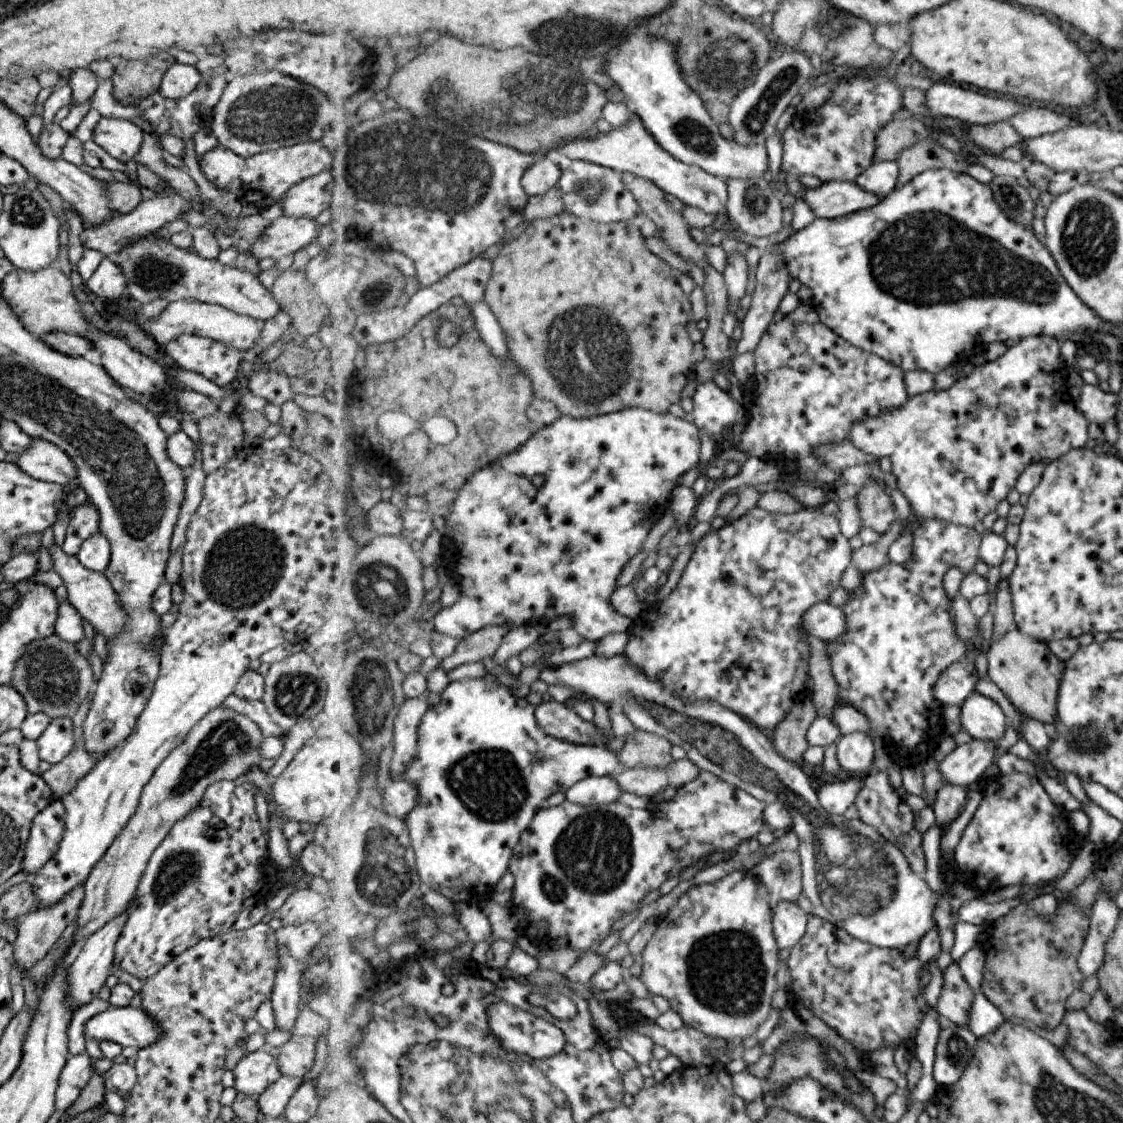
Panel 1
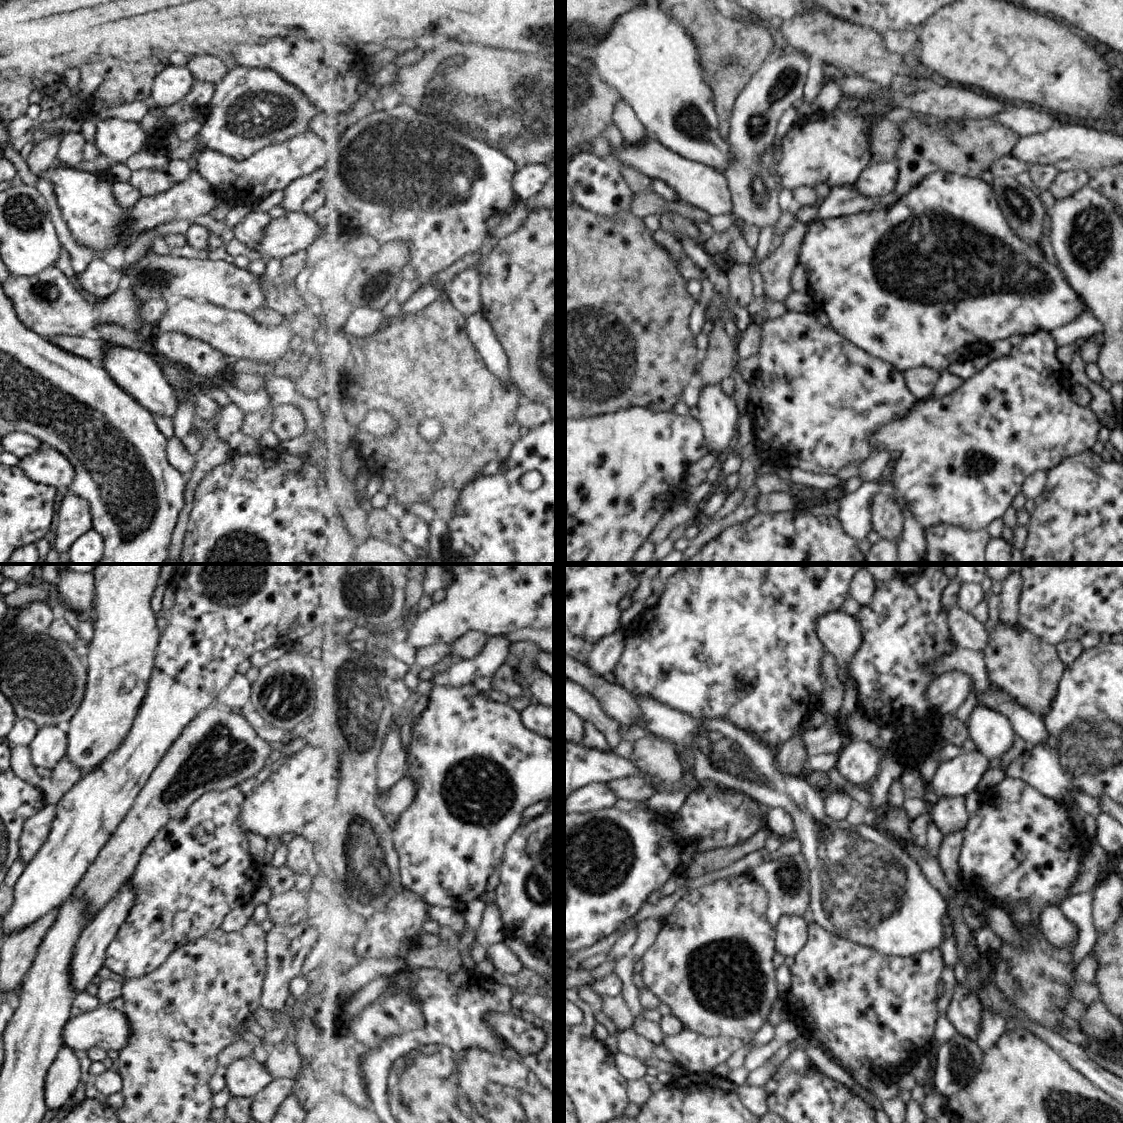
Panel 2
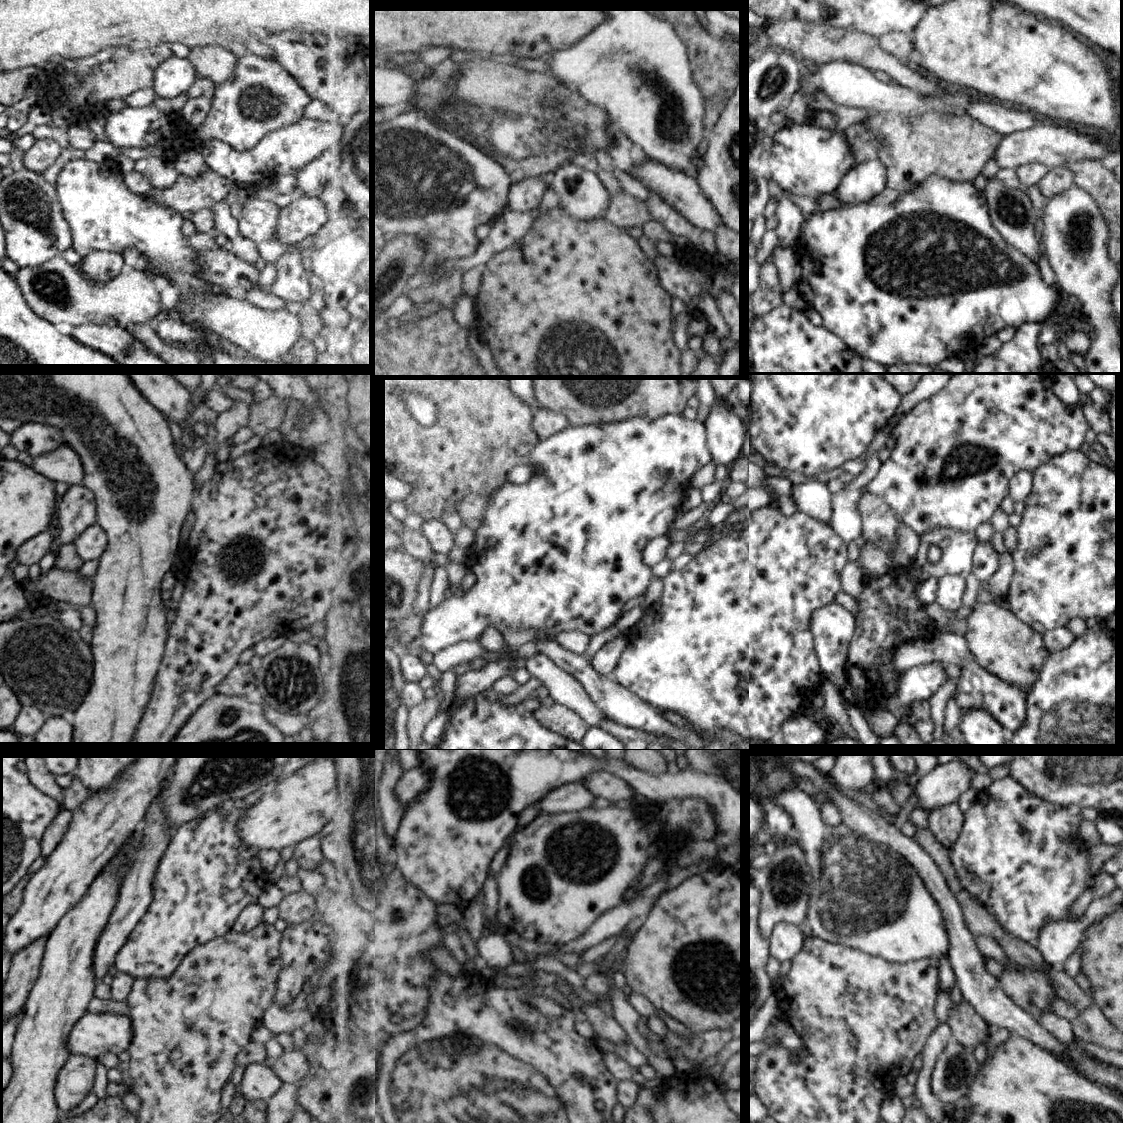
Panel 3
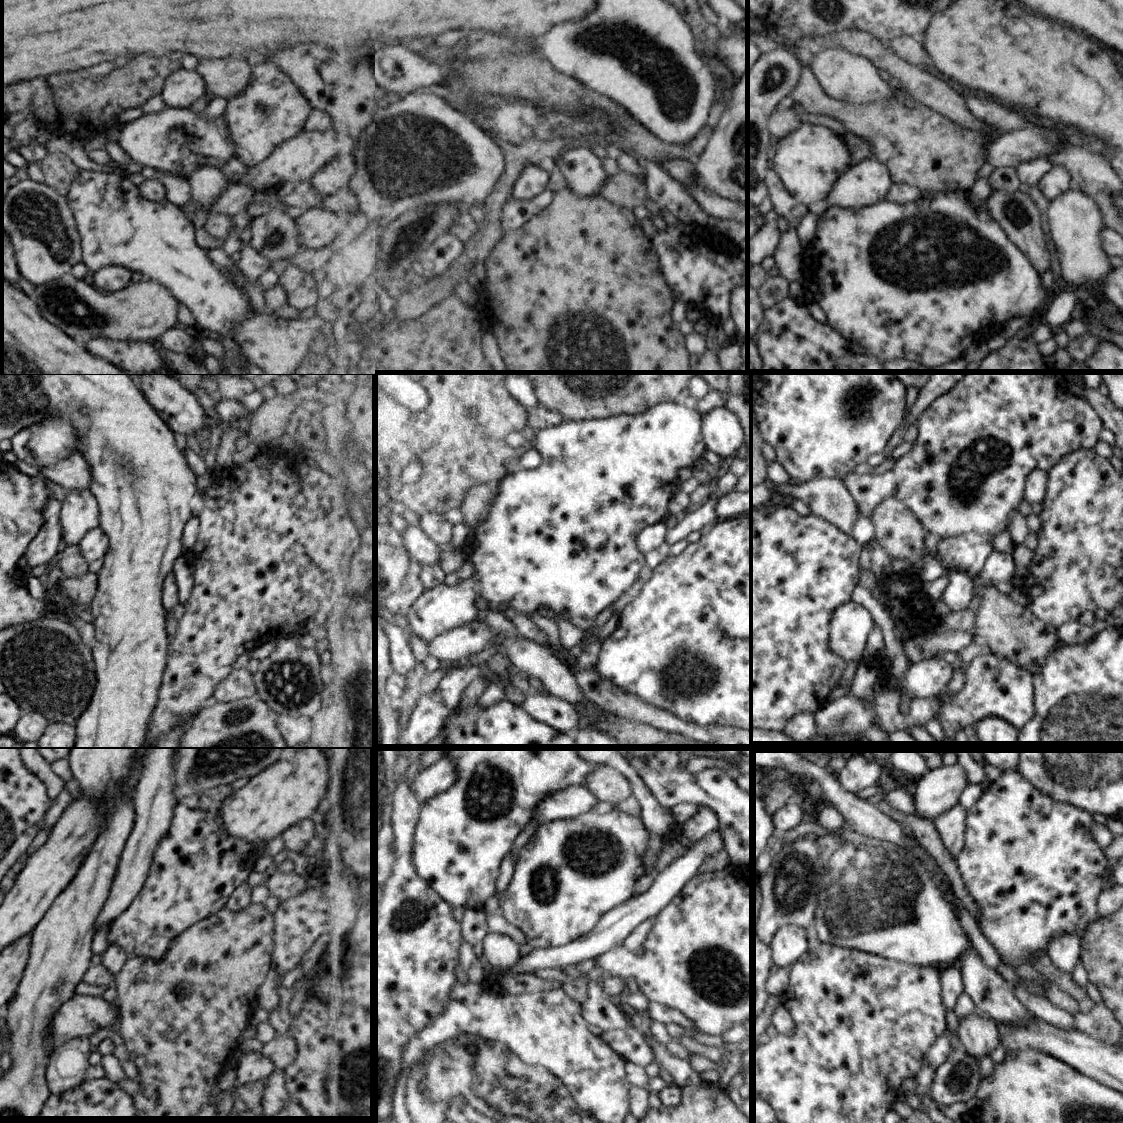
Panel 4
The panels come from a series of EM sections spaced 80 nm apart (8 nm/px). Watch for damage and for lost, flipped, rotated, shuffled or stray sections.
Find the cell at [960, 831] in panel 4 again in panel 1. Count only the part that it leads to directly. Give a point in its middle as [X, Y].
[951, 799]

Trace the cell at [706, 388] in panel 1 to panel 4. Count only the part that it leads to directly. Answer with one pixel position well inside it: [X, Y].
[724, 434]

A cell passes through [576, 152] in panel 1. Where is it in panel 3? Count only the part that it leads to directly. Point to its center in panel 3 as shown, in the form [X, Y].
[684, 193]

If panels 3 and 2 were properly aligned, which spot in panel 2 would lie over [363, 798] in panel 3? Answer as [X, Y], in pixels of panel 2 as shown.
[351, 793]

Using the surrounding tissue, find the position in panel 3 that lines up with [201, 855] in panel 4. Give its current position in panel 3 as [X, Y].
[208, 872]

